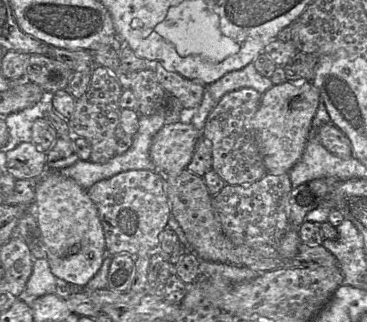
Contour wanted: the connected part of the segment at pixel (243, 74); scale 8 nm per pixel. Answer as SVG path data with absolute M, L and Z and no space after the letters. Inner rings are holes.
M253 63L244 68L231 71L223 75L220 79L207 86L215 103L217 103L226 93L241 88L253 88L260 94L264 94L274 84L270 78L262 76Z

